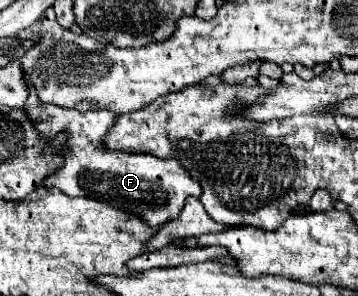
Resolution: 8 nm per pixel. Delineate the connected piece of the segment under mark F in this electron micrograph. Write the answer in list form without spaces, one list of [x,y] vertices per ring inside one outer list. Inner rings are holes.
[[[35,94],[27,100],[25,112],[31,114],[31,122],[45,138],[53,138],[59,132],[69,134],[71,154],[67,154],[67,162],[43,182],[45,186],[55,186],[65,192],[69,198],[95,198],[99,202],[107,202],[115,208],[131,210],[145,218],[151,226],[165,224],[179,216],[185,200],[189,196],[199,198],[199,184],[175,162],[175,158],[155,158],[149,154],[131,154],[109,150],[103,146],[103,140],[109,128],[115,124],[119,114],[109,110],[87,110],[79,112],[75,108],[61,108],[49,102],[41,102]]]

